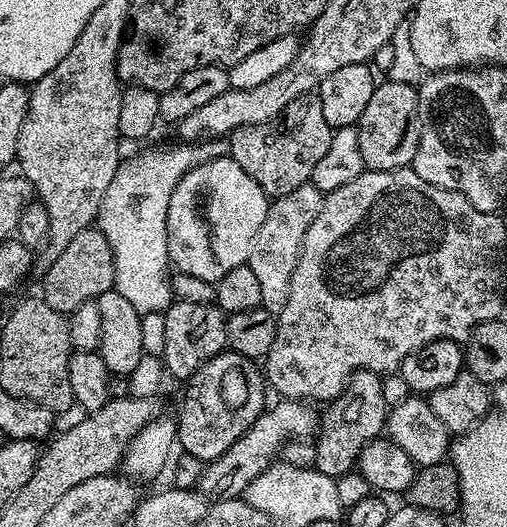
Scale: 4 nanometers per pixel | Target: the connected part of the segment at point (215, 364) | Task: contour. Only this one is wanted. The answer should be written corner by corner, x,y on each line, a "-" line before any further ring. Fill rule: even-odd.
232,350
220,352
211,358
193,376
189,377
185,388
185,401
181,404
181,413
175,416
177,422
177,444
181,452
195,454
203,461
218,460
245,431
256,422
267,407
265,392
267,381
262,369
243,354

